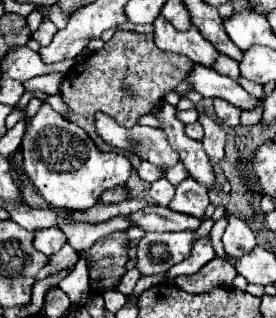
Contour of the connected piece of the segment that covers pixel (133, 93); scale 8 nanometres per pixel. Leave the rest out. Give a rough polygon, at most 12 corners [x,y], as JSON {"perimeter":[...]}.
{"perimeter":[[118,30],[66,72],[64,118],[134,126],[194,62]]}

